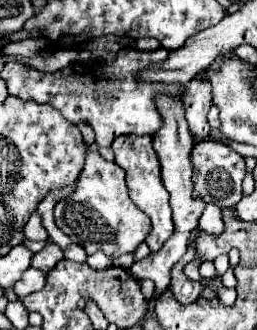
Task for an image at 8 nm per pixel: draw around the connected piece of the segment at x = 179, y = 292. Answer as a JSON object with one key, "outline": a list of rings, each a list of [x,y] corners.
{"outline":[[[199,228],[192,231],[185,255],[171,269],[171,277],[173,277],[171,289],[173,289],[173,295],[175,295],[175,299],[179,303],[193,303],[199,297],[199,293],[201,293],[201,283],[195,283],[195,281],[187,279],[185,273],[183,273],[186,264],[191,262],[195,257],[195,241],[198,233]]]}

